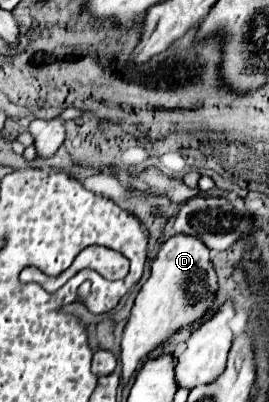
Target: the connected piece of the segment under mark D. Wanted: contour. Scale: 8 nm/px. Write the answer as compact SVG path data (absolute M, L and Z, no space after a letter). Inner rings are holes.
M176 234L162 244L152 262L152 274L136 296L130 320L122 334L122 382L128 382L144 356L148 356L162 340L172 336L180 326L192 324L204 316L214 302L216 286L218 280L210 262L210 250L200 238Z

